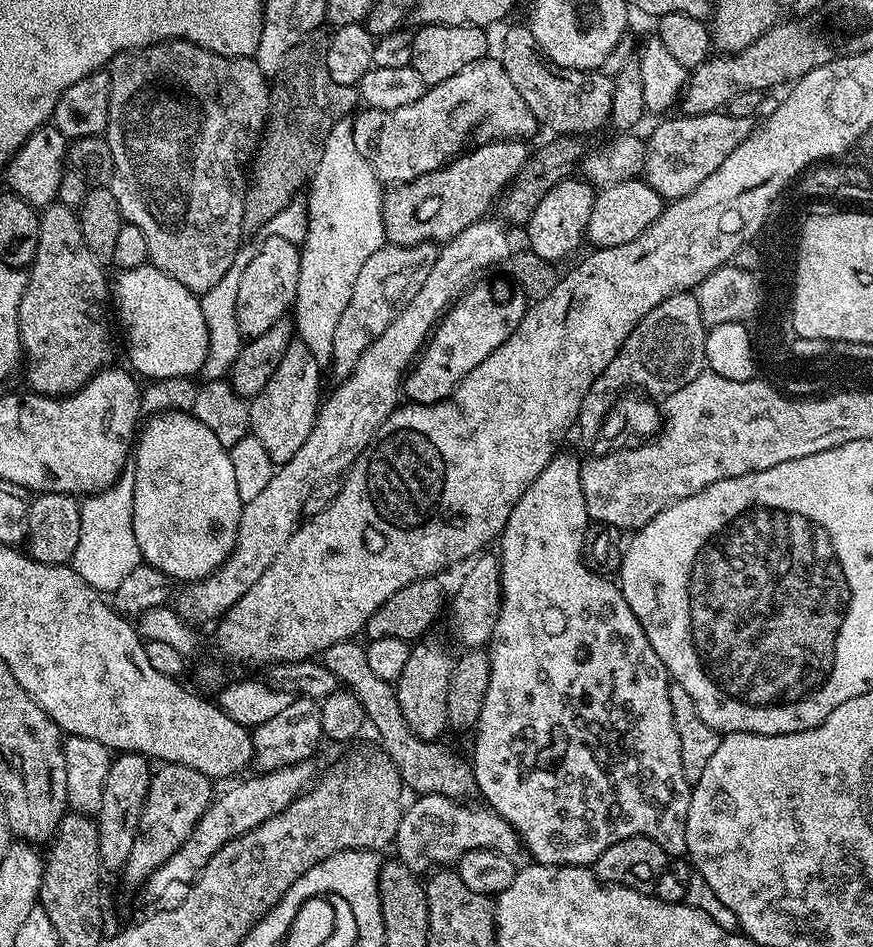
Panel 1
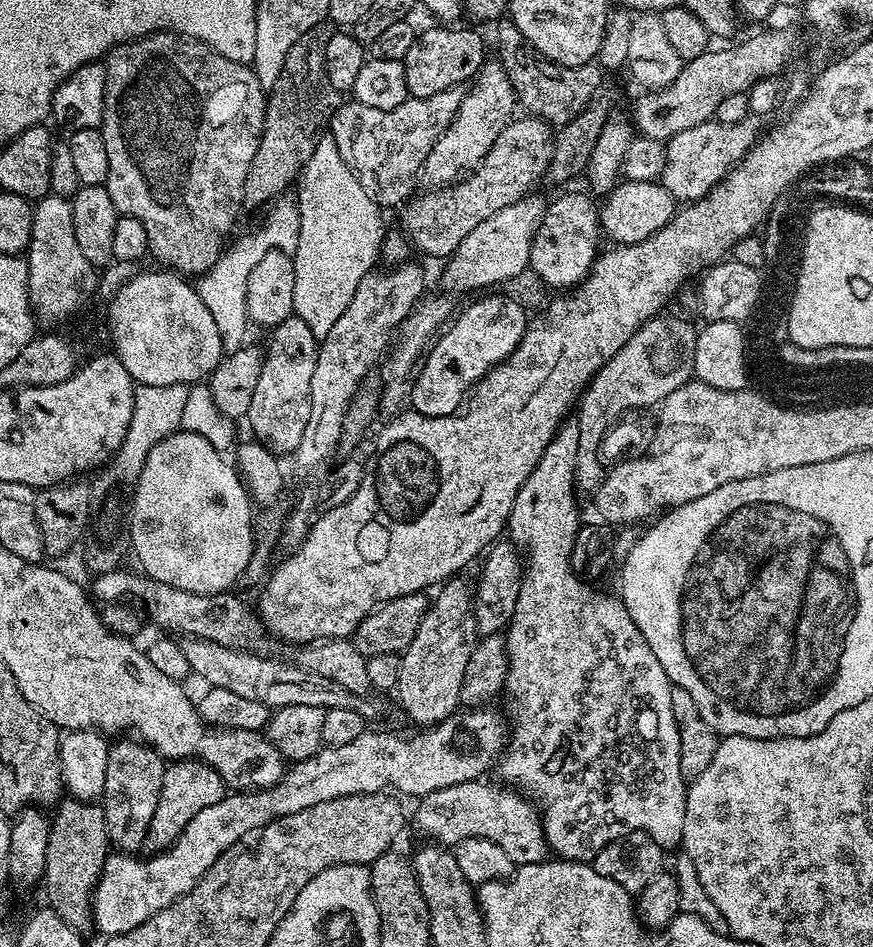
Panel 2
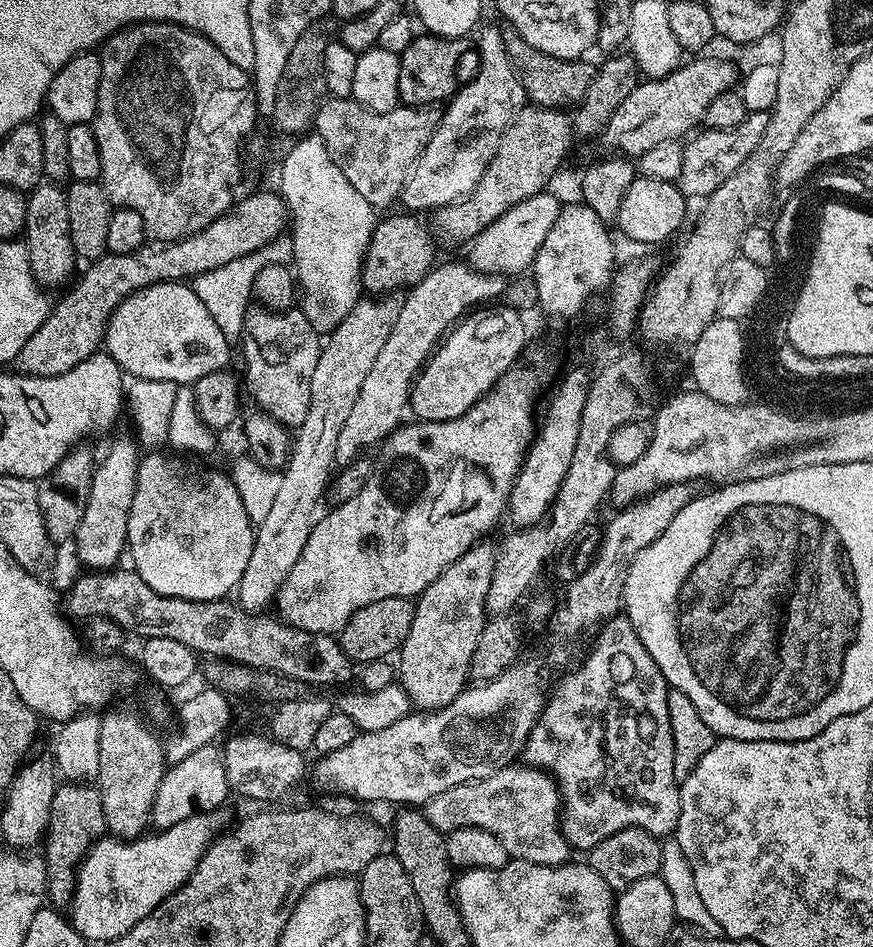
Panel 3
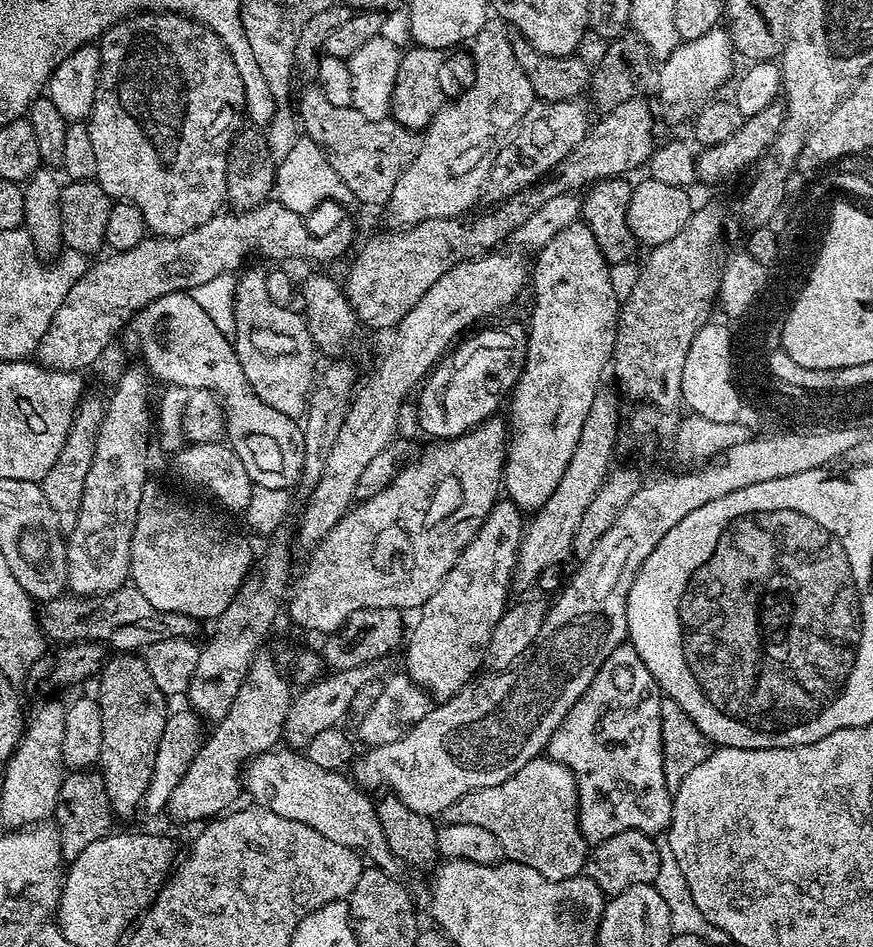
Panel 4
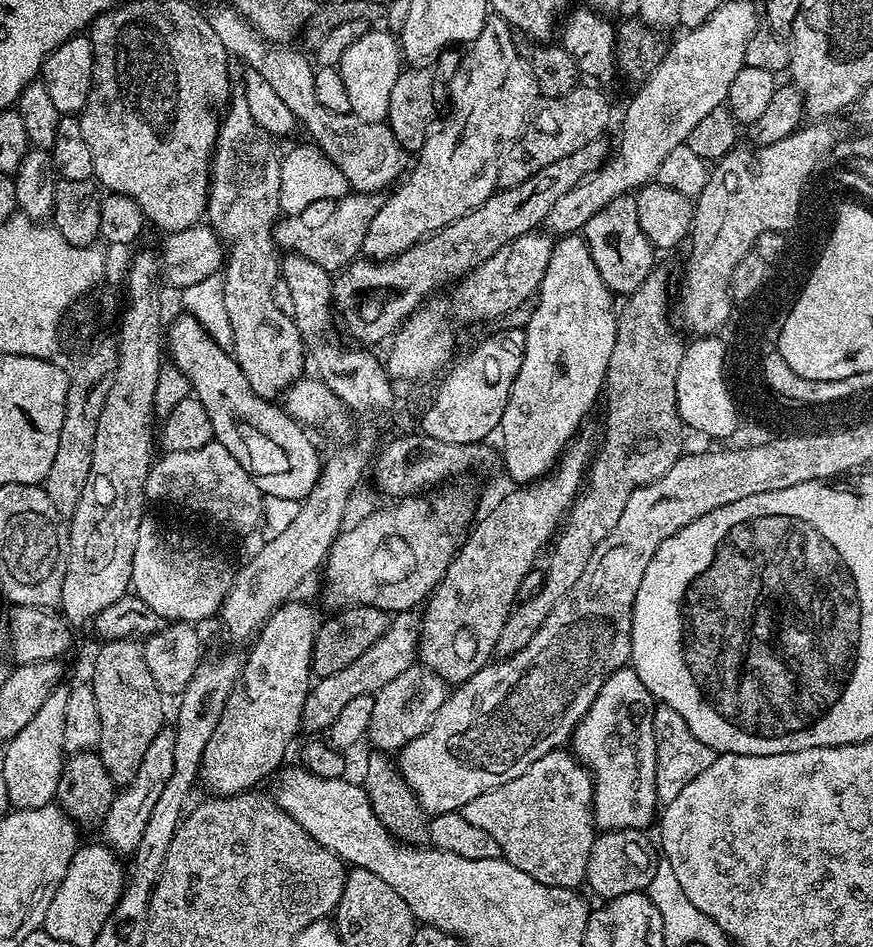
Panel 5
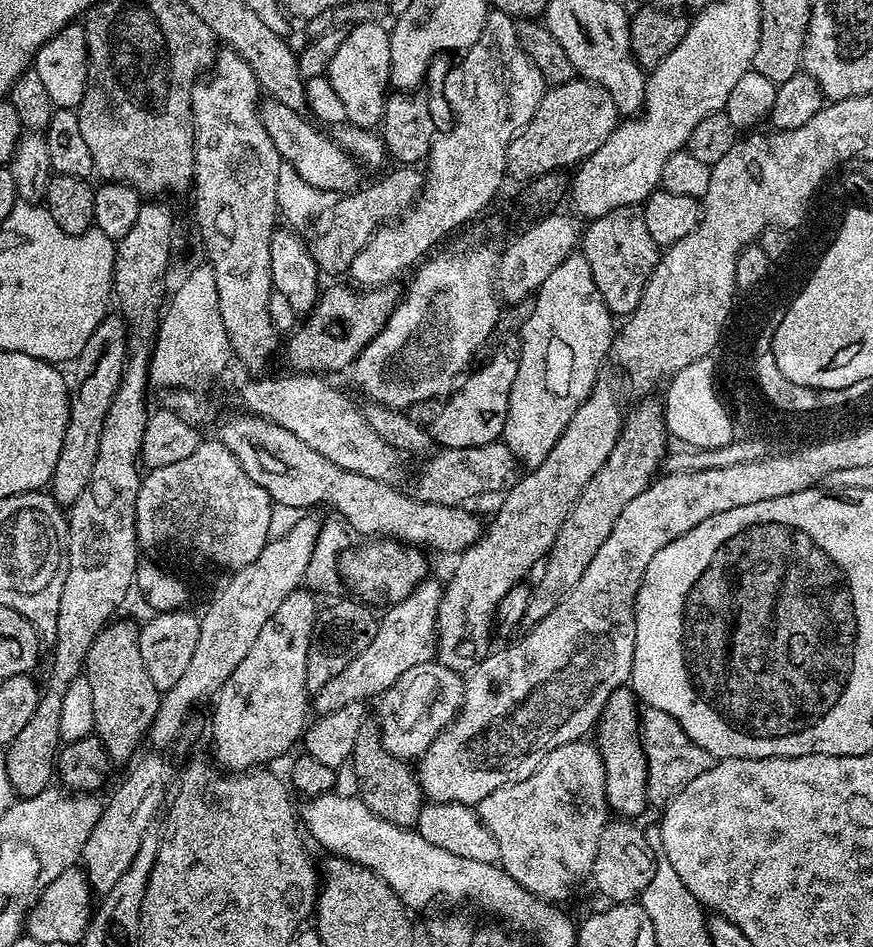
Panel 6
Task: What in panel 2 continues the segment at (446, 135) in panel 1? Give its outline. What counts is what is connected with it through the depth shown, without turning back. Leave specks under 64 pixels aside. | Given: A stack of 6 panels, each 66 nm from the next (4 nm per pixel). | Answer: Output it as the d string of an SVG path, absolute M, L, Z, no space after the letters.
M454 87L450 90L442 90L438 94L430 94L429 96L422 96L419 98L409 98L402 102L402 106L394 106L394 110L390 110L389 112L386 110L374 110L374 106L366 106L365 104L358 104L355 102L349 102L349 104L348 102L344 102L341 103L340 107L337 108L336 112L332 115L330 121L330 138L338 146L338 152L342 154L342 158L346 164L352 168L352 172L358 178L360 185L368 191L370 198L375 204L379 204L381 209L388 210L388 208L396 207L396 209L399 209L401 205L413 195L414 189L412 189L412 187L416 184L415 176L419 177L421 175L424 163L426 162L426 158L430 154L432 147L438 142L440 135L448 129L453 118L456 116L456 112L460 108L460 101L462 99L462 92L460 91L461 89L459 87Z

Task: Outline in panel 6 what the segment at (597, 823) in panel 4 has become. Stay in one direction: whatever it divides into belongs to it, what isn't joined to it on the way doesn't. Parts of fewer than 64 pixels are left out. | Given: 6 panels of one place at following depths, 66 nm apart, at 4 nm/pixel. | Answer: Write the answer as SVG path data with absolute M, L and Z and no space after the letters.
M631 687L614 690L602 710L594 729L594 743L600 749L602 766L606 770L606 798L609 809L620 818L640 818L649 807L646 794L646 754L640 741L640 714L642 708Z

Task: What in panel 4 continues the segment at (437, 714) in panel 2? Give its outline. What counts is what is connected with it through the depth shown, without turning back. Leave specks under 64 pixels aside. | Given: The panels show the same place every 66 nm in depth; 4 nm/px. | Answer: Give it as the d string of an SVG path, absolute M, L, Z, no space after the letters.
M507 498L497 499L496 505L490 510L486 522L478 530L478 534L462 550L460 560L442 578L438 590L430 594L430 598L418 609L420 616L416 625L411 625L406 636L404 664L406 675L418 686L422 686L433 701L449 700L458 690L462 690L481 671L484 664L484 651L490 642L490 634L494 626L498 626L498 618L502 618L504 609L510 603L508 592L512 588L512 578L516 561L520 554L520 543L526 531L526 520L519 508Z

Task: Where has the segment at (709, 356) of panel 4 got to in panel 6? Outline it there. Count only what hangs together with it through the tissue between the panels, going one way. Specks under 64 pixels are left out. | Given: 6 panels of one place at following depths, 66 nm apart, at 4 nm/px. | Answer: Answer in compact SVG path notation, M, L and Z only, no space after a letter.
M710 362L690 363L669 379L662 407L668 433L673 439L678 438L680 443L686 446L690 442L704 444L704 446L716 446L716 444L724 444L736 431L733 417L731 416L731 420L720 400L716 382L718 382L718 376L712 371Z

